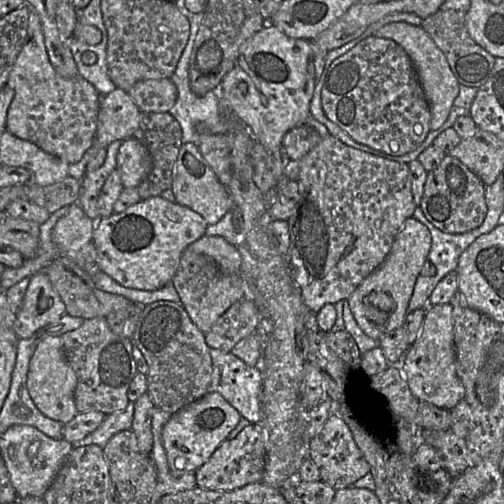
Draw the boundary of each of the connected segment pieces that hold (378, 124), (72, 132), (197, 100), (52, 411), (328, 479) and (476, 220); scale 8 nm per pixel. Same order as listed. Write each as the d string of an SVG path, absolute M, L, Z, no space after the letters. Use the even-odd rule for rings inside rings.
M374 35L335 59L323 74L325 115L353 140L391 155L415 150L430 132L431 109L406 51L392 39Z
M33 10L30 12L27 39L12 66L12 69L8 77L7 86L12 88L15 94L7 113L6 131L9 131L11 134L13 134L18 138L34 143L45 152L53 156L56 156L61 160L68 162L69 164L74 164L79 162L83 158L86 151L93 147L93 141L97 131L98 115L100 110L100 100L102 95L98 92L98 90L94 87L94 85L92 85L82 76L77 76L73 78L64 77L57 72L56 68L54 67L54 65L51 63L49 59L49 55L45 46L44 34L43 34L40 18Z
M190 38L189 42L177 64L171 80L175 83L177 89L177 100L175 105L170 109L169 113L179 122L182 128L183 143L194 143L198 146L200 135L196 131L198 123L204 123L214 134L226 134L231 132L228 122L237 122L245 125L237 115L223 101L221 94L221 85L207 93L205 96L197 96L191 89L189 80L189 62L193 52L193 44L195 38Z
M43 337L34 349L27 372L27 389L36 407L61 424L71 421L79 413L74 400L76 384L77 378L65 358L61 337Z
M332 413L321 430L309 440L306 457L319 469L320 480L335 490L352 487L370 473L370 465L357 447L349 427L336 413Z
M448 154L436 169L428 172L418 207L435 227L445 233L469 232L478 228L486 217L485 185L459 159Z

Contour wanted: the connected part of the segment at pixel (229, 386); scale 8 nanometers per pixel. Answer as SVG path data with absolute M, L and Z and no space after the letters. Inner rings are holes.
M218 349L209 350L212 361L211 382L207 393L219 393L231 406L251 424L263 421L262 411L262 374L258 367L251 367L231 352Z

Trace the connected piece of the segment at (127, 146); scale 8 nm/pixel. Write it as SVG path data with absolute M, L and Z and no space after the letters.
M136 137L122 141L117 154L117 170L124 187L139 187L151 170L152 157Z

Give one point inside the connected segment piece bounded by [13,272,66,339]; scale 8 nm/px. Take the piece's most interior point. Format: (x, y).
(42, 306)

